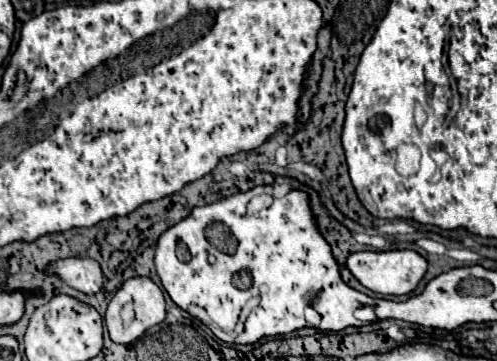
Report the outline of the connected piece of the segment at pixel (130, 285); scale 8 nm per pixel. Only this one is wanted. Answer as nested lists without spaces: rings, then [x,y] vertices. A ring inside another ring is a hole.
[[[135,276],[129,278],[121,284],[113,300],[109,302],[109,308],[105,312],[105,324],[109,330],[109,336],[117,344],[129,344],[135,338],[139,338],[147,328],[159,324],[165,320],[165,298],[161,288],[145,276]]]

